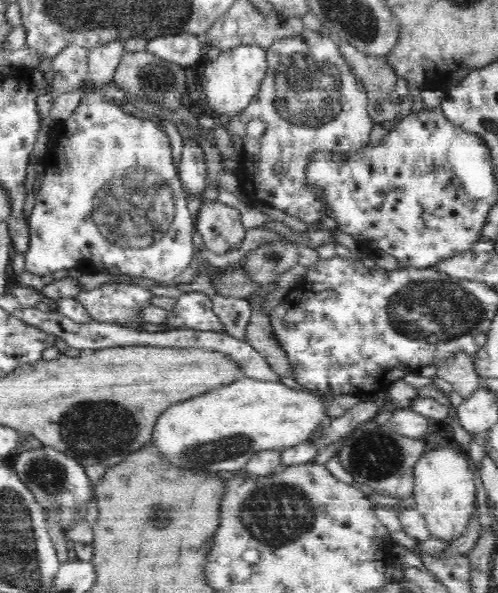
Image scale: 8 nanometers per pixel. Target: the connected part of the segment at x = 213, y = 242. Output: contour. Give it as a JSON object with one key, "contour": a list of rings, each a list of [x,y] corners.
{"contour":[[[209,200],[202,202],[194,227],[202,235],[206,248],[214,254],[236,252],[247,231],[237,208]]]}

